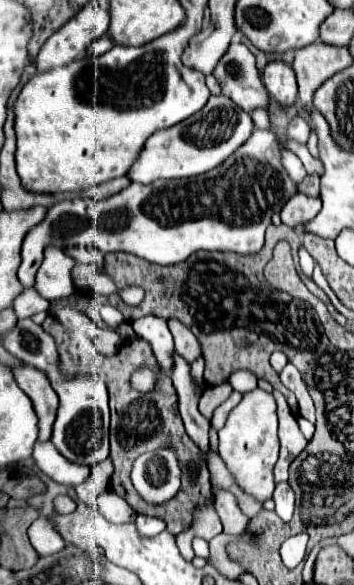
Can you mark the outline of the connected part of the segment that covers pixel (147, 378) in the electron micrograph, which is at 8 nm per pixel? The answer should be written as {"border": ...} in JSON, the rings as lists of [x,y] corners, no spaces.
{"border":[[[141,368],[133,374],[133,386],[141,392],[149,392],[157,382],[157,376],[147,368]]]}

